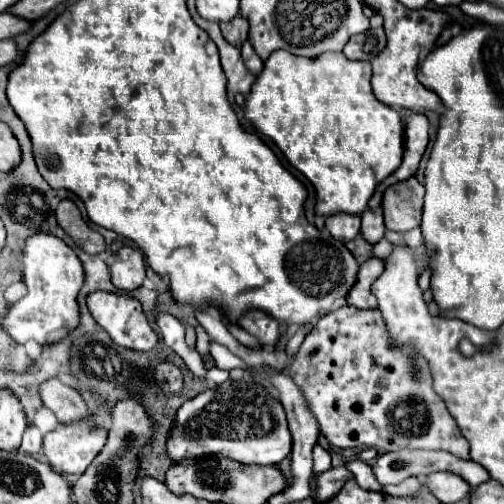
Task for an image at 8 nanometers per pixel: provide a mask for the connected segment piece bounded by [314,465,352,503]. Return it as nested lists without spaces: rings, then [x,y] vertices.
[[[340,465],[340,467],[334,467],[330,471],[324,471],[320,475],[316,475],[316,489],[314,489],[314,501],[316,503],[322,503],[322,501],[328,501],[332,499],[344,485],[344,481],[350,477],[352,473]]]

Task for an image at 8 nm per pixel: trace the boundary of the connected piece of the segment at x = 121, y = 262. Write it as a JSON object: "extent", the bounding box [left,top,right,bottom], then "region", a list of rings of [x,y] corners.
{"extent":[110,247,146,291],"region":[[[122,247],[116,253],[116,261],[110,267],[114,287],[122,291],[134,291],[142,285],[146,277],[146,263],[144,255],[134,247]]]}

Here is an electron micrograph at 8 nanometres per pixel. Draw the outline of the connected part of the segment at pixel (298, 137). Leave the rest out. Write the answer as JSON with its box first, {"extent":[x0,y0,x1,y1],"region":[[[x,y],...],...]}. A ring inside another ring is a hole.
{"extent":[246,51,404,215],"region":[[[274,51],[266,63],[264,63],[264,71],[256,77],[256,83],[252,85],[252,91],[250,95],[246,97],[246,119],[252,121],[252,125],[258,129],[258,133],[270,137],[278,147],[280,151],[286,155],[286,159],[300,171],[308,177],[308,181],[314,185],[316,193],[318,193],[318,199],[316,199],[316,213],[318,215],[334,215],[334,213],[356,213],[356,215],[362,215],[366,209],[368,209],[368,201],[370,197],[374,195],[376,187],[380,181],[384,181],[390,173],[394,173],[400,163],[402,163],[402,155],[404,155],[404,125],[402,125],[402,119],[400,119],[400,113],[390,109],[388,105],[380,103],[374,93],[372,93],[372,87],[370,87],[370,79],[372,79],[372,65],[368,61],[350,61],[346,59],[342,53],[324,53],[320,57],[314,57],[314,59],[308,59],[308,57],[296,57],[296,55],[290,55],[288,51]]]}

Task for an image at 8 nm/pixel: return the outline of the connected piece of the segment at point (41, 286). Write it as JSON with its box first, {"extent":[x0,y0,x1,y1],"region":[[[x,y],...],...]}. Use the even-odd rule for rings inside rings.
{"extent":[2,235,86,345],"region":[[[54,235],[28,237],[22,249],[22,261],[28,293],[10,307],[2,325],[18,343],[26,343],[30,339],[40,345],[56,343],[80,325],[78,293],[86,281],[82,261],[62,239]]]}

